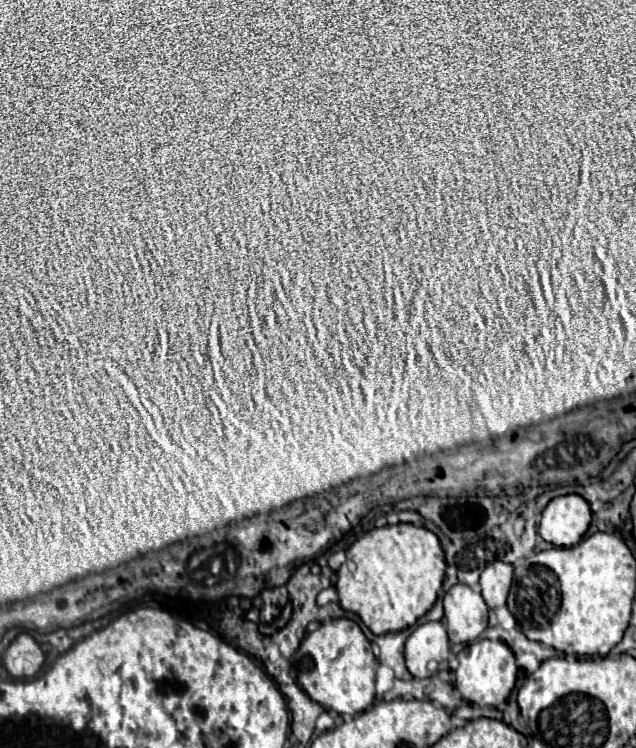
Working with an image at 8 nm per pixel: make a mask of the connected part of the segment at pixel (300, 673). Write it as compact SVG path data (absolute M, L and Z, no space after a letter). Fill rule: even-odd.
M333 619L319 625L317 631L307 633L295 653L297 683L303 691L339 715L355 715L365 711L375 699L375 669L377 661L371 643L361 627L351 619Z

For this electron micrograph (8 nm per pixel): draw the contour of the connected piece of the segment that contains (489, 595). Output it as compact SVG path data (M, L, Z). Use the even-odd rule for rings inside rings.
M495 561L491 563L479 579L481 585L481 593L485 597L485 603L493 609L493 607L501 607L505 605L509 587L513 581L513 567L509 563L503 561Z

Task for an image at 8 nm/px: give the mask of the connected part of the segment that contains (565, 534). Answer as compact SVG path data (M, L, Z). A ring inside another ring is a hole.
M563 495L551 499L543 509L539 535L557 547L573 547L585 535L589 523L589 503L581 495Z

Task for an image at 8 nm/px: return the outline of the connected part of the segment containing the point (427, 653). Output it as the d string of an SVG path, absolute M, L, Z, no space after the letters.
M427 621L419 625L405 643L405 663L413 677L431 677L427 671L429 661L437 661L439 669L447 669L449 639L443 621Z

